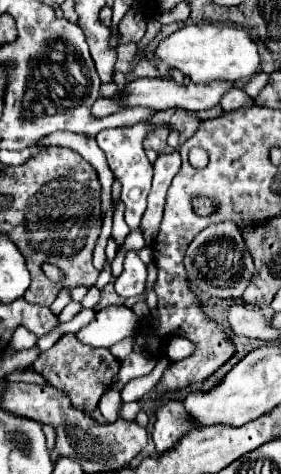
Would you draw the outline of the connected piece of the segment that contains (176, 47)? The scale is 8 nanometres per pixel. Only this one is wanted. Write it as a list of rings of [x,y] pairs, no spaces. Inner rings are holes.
[[[193,23],[177,29],[169,37],[161,39],[153,51],[153,59],[165,63],[169,69],[177,69],[191,83],[209,83],[213,79],[241,81],[257,73],[259,53],[251,35],[235,25],[215,25],[215,23]]]

